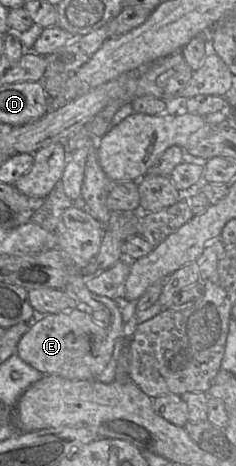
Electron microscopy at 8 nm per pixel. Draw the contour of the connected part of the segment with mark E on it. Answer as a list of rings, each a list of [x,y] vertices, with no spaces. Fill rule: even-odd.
[[[73,276],[64,290],[93,310],[106,311],[110,315],[110,325],[100,327],[91,315],[76,308],[57,314],[37,315],[20,339],[16,354],[44,375],[58,375],[69,380],[95,379],[108,365],[116,340],[127,339],[128,325],[123,322],[120,301],[92,293],[85,284],[87,278]]]

